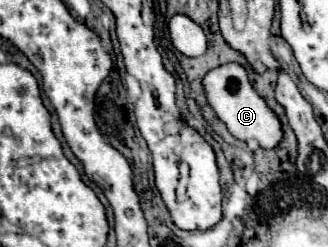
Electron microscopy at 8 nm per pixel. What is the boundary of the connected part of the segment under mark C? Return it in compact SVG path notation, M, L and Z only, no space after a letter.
M224 64L210 70L202 78L202 88L208 104L216 116L226 124L228 132L238 140L256 138L262 148L274 148L282 140L282 128L276 114L266 106L266 102L256 94L254 86L248 80L246 70L240 64Z

